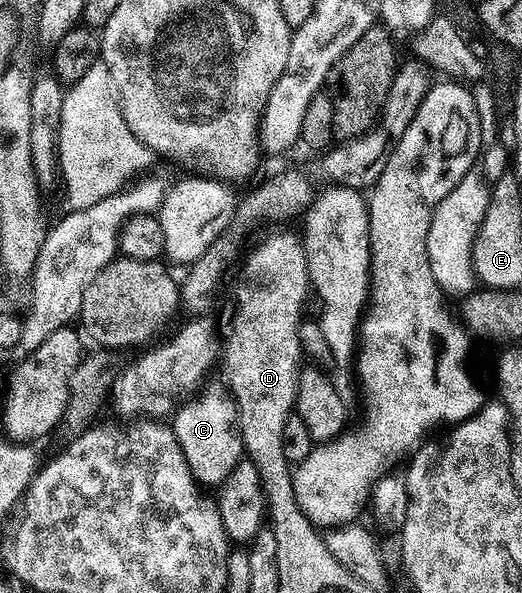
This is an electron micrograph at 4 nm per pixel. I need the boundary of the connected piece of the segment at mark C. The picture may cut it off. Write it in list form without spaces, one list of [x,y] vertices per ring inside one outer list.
[[[206,393],[195,396],[177,409],[171,418],[170,428],[192,473],[192,480],[200,487],[219,487],[245,456],[245,451],[236,419],[236,404],[231,396],[215,397]]]

